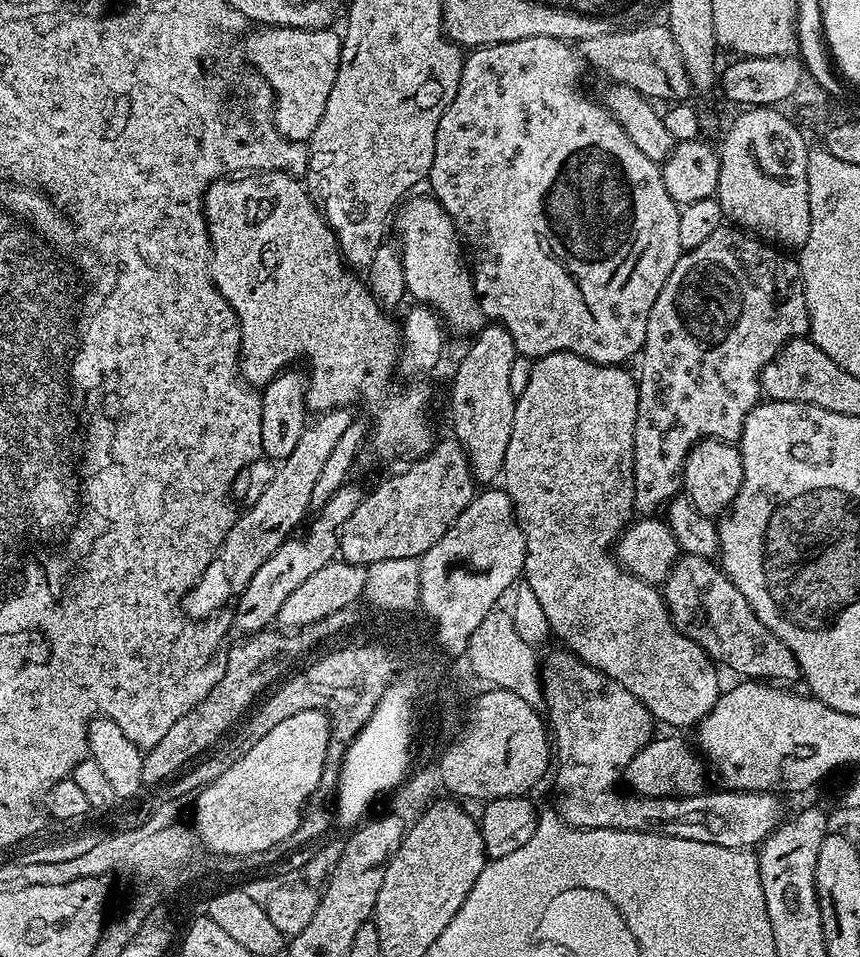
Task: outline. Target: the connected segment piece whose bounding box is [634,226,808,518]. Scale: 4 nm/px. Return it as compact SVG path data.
M721 226L718 230L714 230L714 234L703 237L700 243L689 247L687 251L680 255L678 262L674 266L674 270L670 270L670 278L666 278L666 282L662 286L662 290L658 294L658 298L654 298L654 306L650 306L650 318L646 322L646 342L644 343L642 351L639 353L638 361L640 360L640 372L638 371L638 383L640 389L638 390L638 418L634 422L634 502L636 503L635 511L641 517L652 518L657 515L656 512L660 507L663 509L672 500L682 488L682 473L684 471L684 463L688 457L689 452L692 451L694 445L702 440L723 440L725 442L739 441L741 434L744 432L744 423L748 417L748 411L761 403L762 393L760 391L760 371L764 366L772 361L780 352L780 347L791 340L799 340L808 336L808 311L806 310L806 294L804 293L804 283L800 277L800 265L795 259L792 260L791 255L785 254L783 251L777 250L773 245L735 227L735 226Z

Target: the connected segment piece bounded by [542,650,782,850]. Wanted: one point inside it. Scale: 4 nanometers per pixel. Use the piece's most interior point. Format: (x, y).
(599, 725)

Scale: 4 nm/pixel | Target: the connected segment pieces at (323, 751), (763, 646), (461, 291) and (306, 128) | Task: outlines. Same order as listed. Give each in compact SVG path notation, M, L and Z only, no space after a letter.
M320 709L302 710L284 721L278 722L250 754L246 754L226 774L222 774L213 784L207 784L201 788L196 800L196 820L194 827L200 836L200 842L205 849L218 855L248 855L255 852L270 850L271 847L280 846L294 830L298 830L300 821L306 811L308 799L312 791L320 784L320 779L326 773L328 763L328 743L332 725L326 712Z
M681 555L676 565L670 570L668 577L664 579L662 595L676 629L686 634L686 638L696 643L717 665L725 664L730 671L737 672L737 677L750 680L788 682L784 680L799 681L801 679L800 663L798 658L794 658L790 646L786 646L786 642L770 634L770 630L766 630L766 626L758 622L758 614L750 610L750 602L742 598L738 586L734 586L734 582L724 573L719 563L706 557Z
M409 195L394 213L395 243L403 262L402 274L406 278L407 295L413 296L417 305L427 306L436 312L449 333L457 332L465 338L471 337L484 327L486 317L476 297L465 245L456 231L455 222L435 196L416 195Z
M260 26L249 31L248 52L252 55L251 67L258 73L274 93L272 120L277 130L287 140L306 142L314 134L318 122L322 122L322 110L326 110L326 98L330 98L330 90L334 86L334 78L340 69L341 33L332 32L331 27L313 30L310 28L273 28Z

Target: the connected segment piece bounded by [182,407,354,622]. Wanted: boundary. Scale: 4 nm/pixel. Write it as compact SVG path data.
M346 407L331 408L307 421L302 438L298 438L298 446L294 446L294 454L290 454L277 467L270 486L266 486L266 490L262 490L262 494L258 494L258 498L247 505L249 508L241 516L239 513L233 519L232 528L210 566L206 566L199 582L184 595L184 615L193 622L217 615L221 611L219 608L228 599L229 603L244 591L250 578L254 578L254 573L258 571L258 566L262 566L262 562L266 562L266 558L270 558L270 554L274 554L274 550L278 550L278 546L282 546L282 542L305 523L310 512L310 494L314 494L314 485L318 482L322 466L326 458L330 458L334 445L338 438L342 438L342 433L346 431L346 426L350 426L352 419L353 409Z

